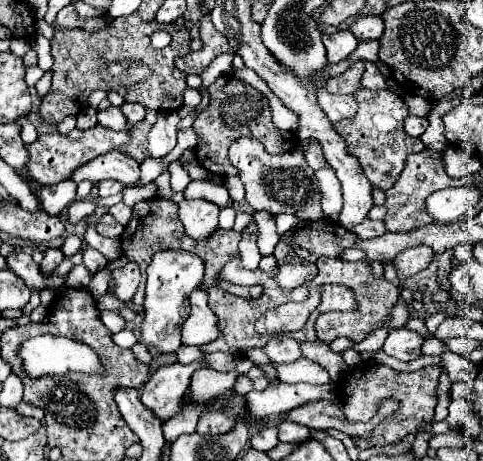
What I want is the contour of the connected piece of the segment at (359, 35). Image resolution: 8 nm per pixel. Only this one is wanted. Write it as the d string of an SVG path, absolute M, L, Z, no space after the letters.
M359 16L353 26L351 32L355 34L355 38L361 40L379 40L383 34L383 20L379 16Z

